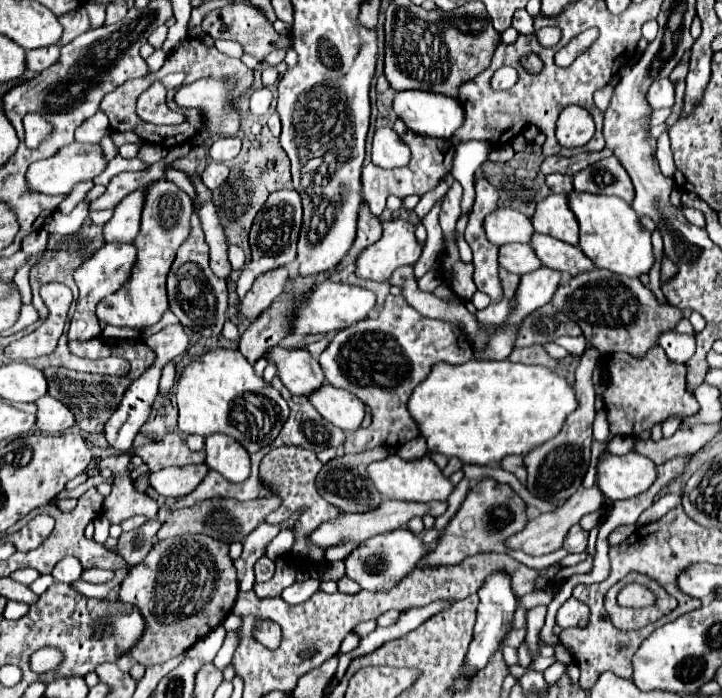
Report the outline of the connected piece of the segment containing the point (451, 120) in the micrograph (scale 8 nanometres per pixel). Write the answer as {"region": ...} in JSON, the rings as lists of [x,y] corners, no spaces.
{"region":[[[404,90],[396,94],[392,108],[410,130],[424,136],[450,138],[462,124],[462,106],[446,94]]]}

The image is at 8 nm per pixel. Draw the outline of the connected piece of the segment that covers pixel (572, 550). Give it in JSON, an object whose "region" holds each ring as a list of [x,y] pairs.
{"region":[[[574,524],[568,534],[566,534],[566,540],[564,540],[564,550],[568,554],[580,554],[586,550],[586,544],[588,544],[588,532],[580,528],[580,524]]]}

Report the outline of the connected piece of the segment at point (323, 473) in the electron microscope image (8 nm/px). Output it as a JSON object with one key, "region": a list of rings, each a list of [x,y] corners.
{"region":[[[374,448],[374,450],[366,450],[366,452],[360,452],[360,454],[344,454],[344,456],[338,456],[334,460],[330,460],[328,464],[322,466],[322,470],[318,472],[318,478],[316,478],[316,488],[320,492],[320,496],[342,508],[344,512],[370,512],[374,508],[380,506],[382,498],[378,494],[378,490],[374,488],[374,484],[370,484],[370,478],[366,476],[366,466],[374,460],[382,460],[388,456],[388,448]]]}

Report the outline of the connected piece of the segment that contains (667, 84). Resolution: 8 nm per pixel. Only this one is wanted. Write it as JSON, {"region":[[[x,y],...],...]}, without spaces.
{"region":[[[662,78],[654,82],[646,94],[652,108],[672,108],[676,100],[676,90],[670,78]]]}

